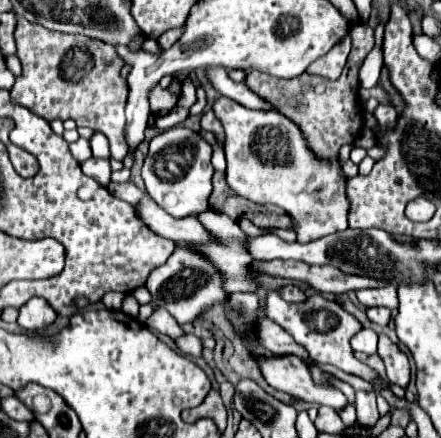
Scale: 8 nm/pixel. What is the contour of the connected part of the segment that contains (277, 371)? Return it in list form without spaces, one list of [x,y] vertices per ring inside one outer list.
[[[258,344],[250,346],[248,352],[250,352],[250,356],[256,360],[256,364],[258,364],[258,368],[260,368],[264,380],[266,380],[272,388],[282,390],[282,392],[288,392],[288,394],[292,394],[294,398],[300,398],[300,400],[304,400],[304,402],[316,402],[316,404],[332,406],[334,410],[340,410],[340,408],[344,408],[344,406],[348,404],[346,396],[344,396],[338,388],[316,386],[316,384],[312,382],[312,376],[310,376],[308,366],[306,366],[300,358],[296,358],[296,356],[278,356],[278,354],[272,354],[270,350],[266,350],[266,348],[258,346]]]

